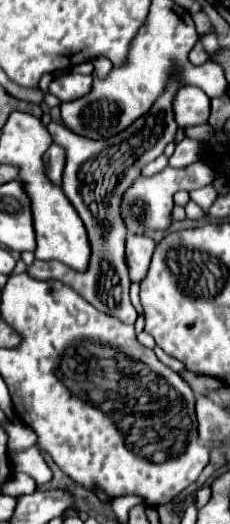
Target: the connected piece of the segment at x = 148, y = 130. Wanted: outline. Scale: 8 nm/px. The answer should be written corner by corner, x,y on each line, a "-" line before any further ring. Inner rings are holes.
173,79
165,93
153,103
153,109
139,117
131,127
121,131
119,135
113,135
109,139
91,141
87,137
81,137
73,131
69,131
61,123
49,123
47,131
53,137
53,143
61,145
65,149
65,171
63,171
63,193
71,201
71,205
77,209
79,217
83,219
89,241
91,241
91,263
85,273
73,271
67,265
61,265
59,261
35,261
27,271
35,279
57,279
65,285
73,287
83,299
87,299
91,305
95,305
99,311
117,317
123,323
135,323
137,311
133,309
129,301
129,273
125,265
125,225
121,221
119,203
125,193
125,189
141,175
141,169
157,159
167,143
175,139
177,123
173,119
173,107
171,101
179,89
179,83

